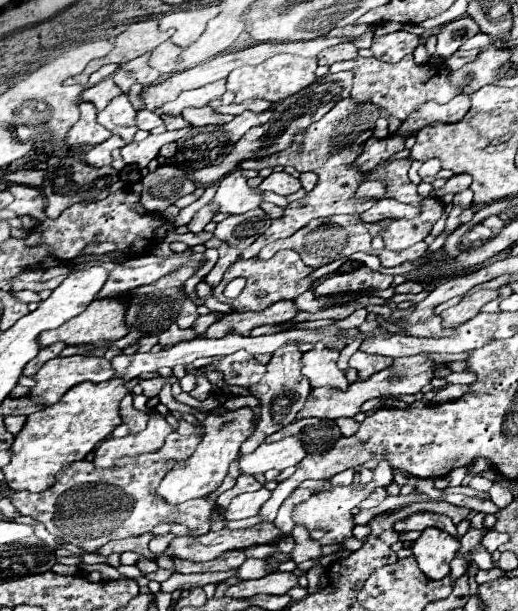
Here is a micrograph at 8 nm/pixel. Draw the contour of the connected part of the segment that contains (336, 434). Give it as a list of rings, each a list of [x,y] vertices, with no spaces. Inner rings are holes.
[[[319,418],[297,420],[293,424],[285,426],[283,430],[279,430],[277,434],[279,436],[271,434],[265,440],[275,442],[275,440],[281,440],[287,436],[297,436],[305,444],[307,454],[323,454],[323,452],[331,450],[331,446],[335,446],[335,442],[341,438],[339,426],[333,420],[319,420]]]

